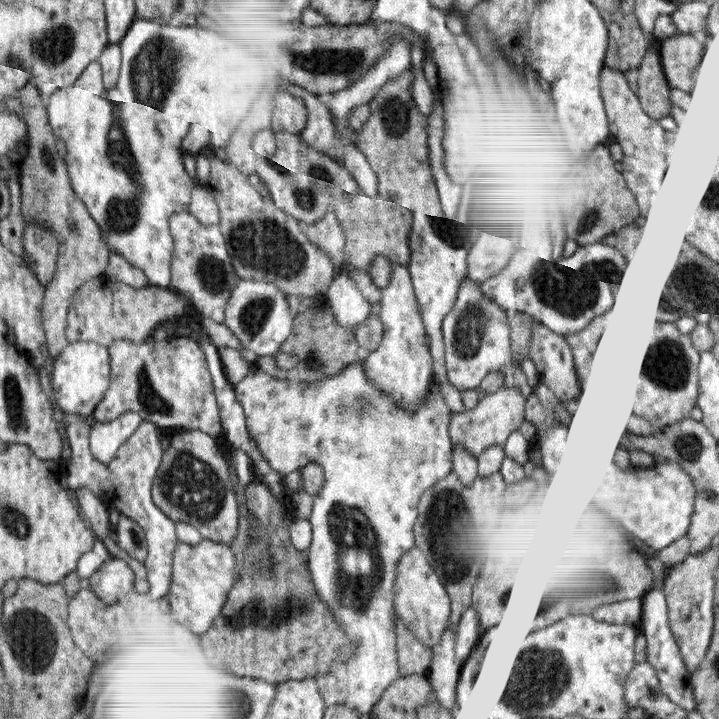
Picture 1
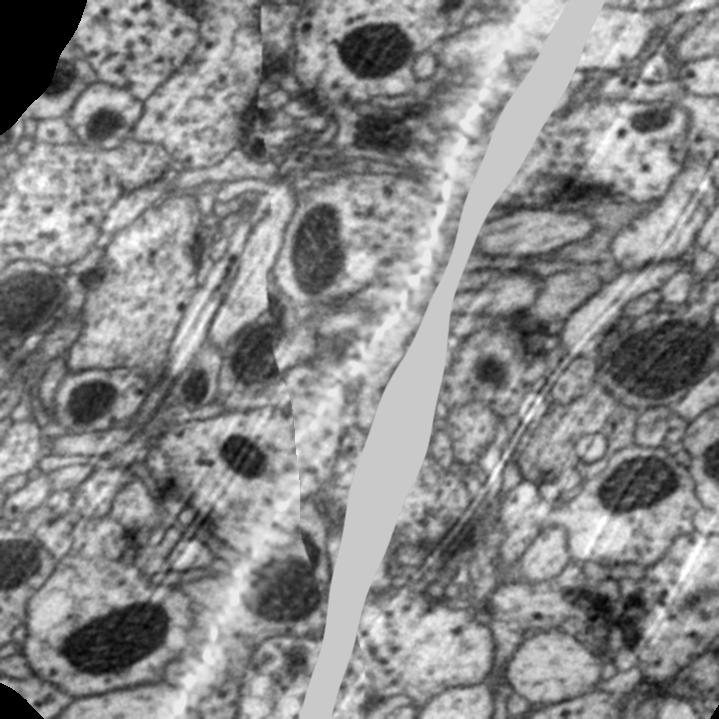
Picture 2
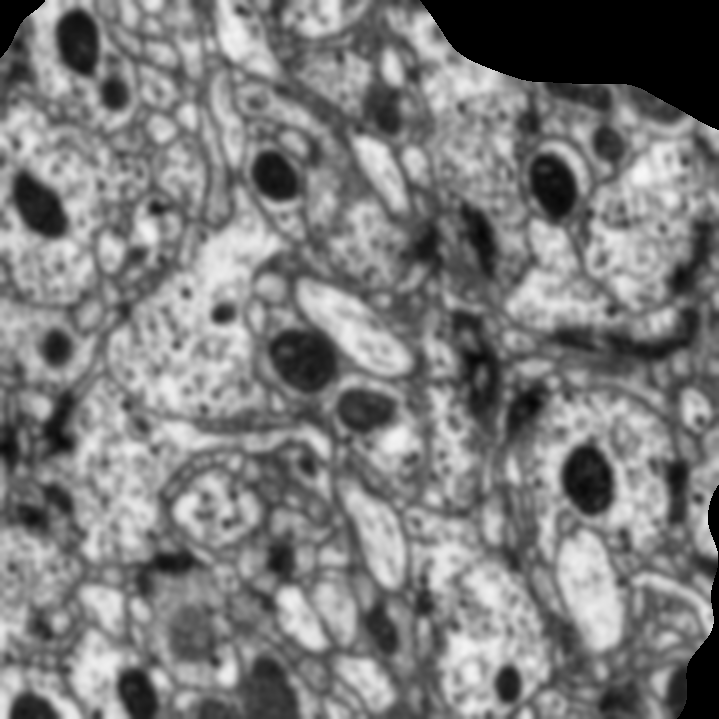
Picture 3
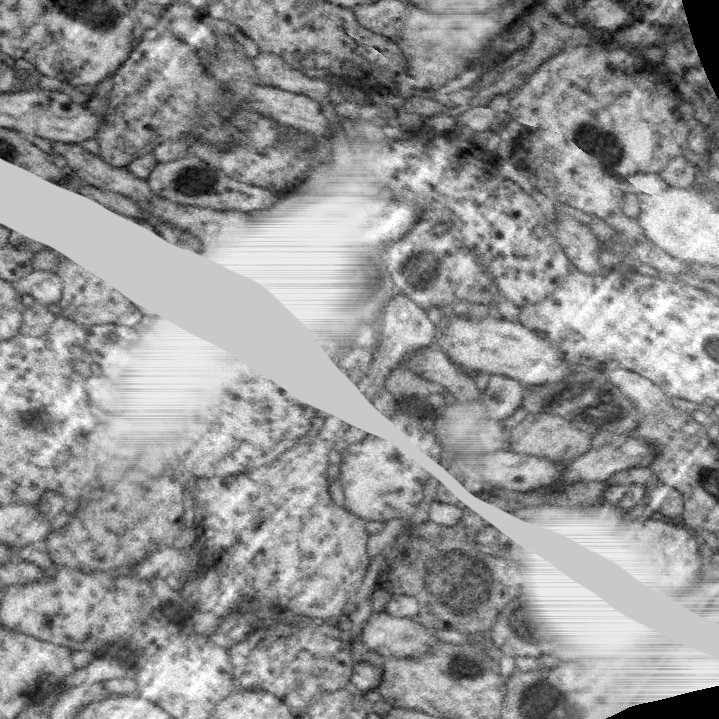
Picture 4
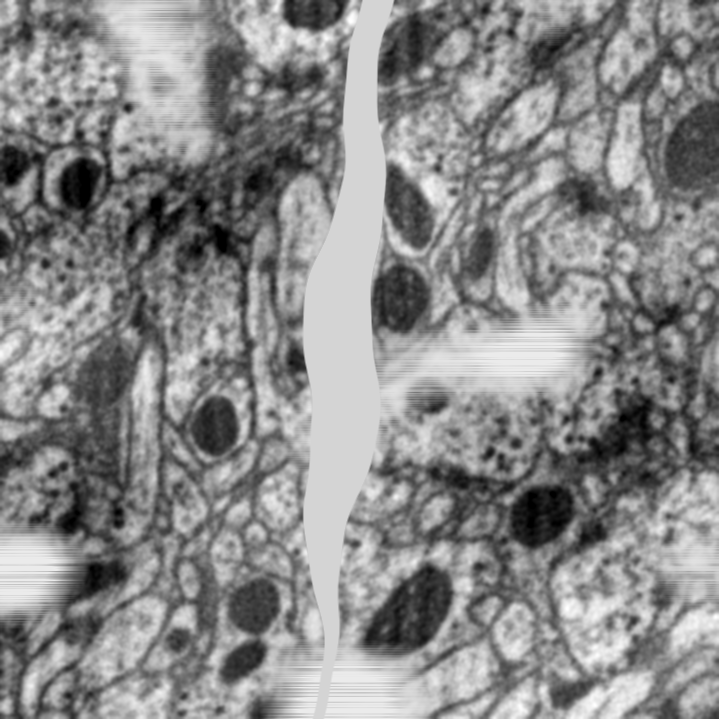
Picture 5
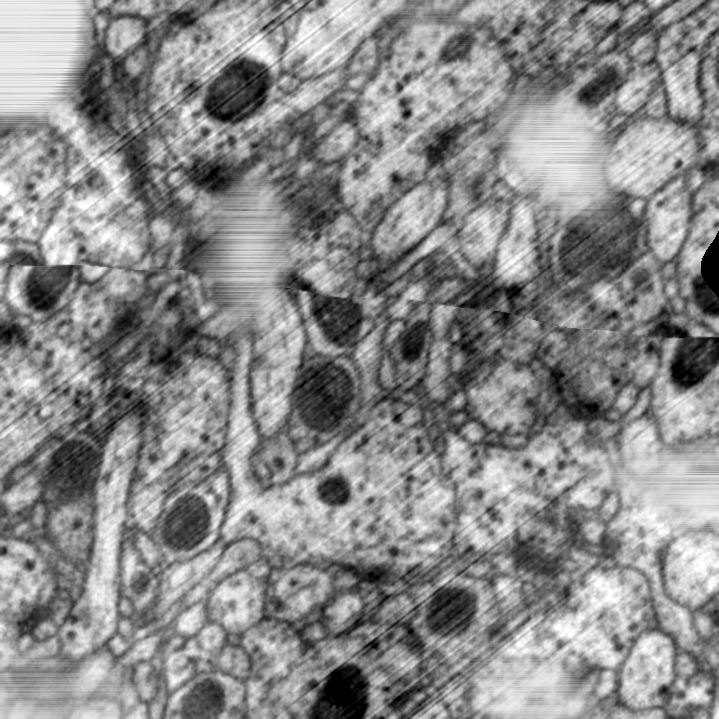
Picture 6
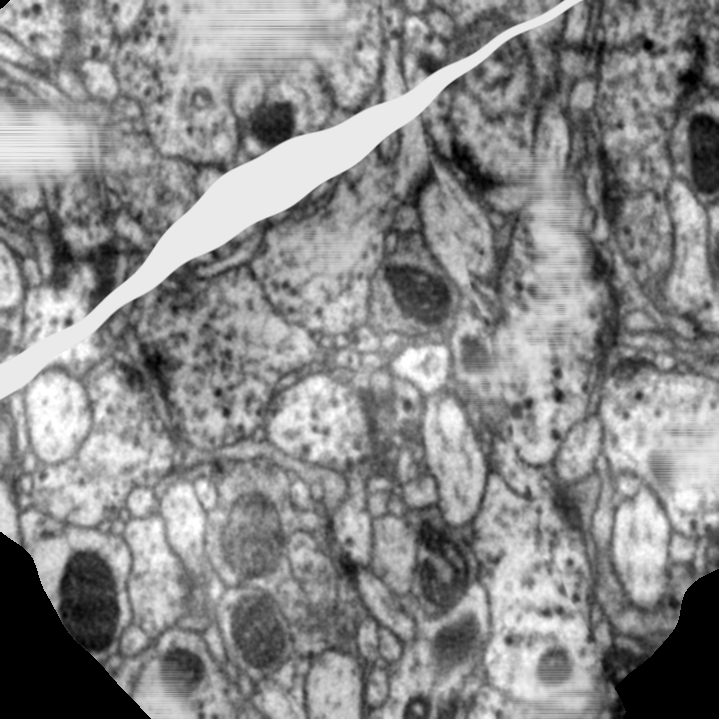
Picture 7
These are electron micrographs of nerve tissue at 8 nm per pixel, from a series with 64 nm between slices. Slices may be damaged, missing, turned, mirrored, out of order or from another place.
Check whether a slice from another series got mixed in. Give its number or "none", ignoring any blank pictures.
1

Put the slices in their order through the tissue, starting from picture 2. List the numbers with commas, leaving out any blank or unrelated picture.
2, 5, 6, 3, 4, 7

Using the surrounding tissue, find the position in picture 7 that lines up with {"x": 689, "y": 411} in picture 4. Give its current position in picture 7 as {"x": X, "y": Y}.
{"x": 472, "y": 667}

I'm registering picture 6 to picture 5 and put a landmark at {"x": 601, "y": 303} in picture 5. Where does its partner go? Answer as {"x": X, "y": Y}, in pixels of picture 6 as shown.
{"x": 524, "y": 397}

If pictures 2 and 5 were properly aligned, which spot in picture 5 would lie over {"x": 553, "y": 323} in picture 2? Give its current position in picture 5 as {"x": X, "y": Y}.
{"x": 598, "y": 172}

